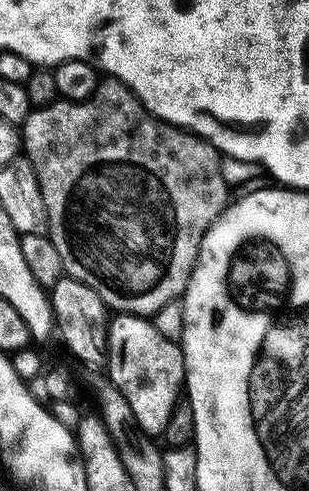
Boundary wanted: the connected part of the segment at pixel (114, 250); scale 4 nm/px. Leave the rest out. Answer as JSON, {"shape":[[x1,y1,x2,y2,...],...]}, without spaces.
{"shape":[[106,77,98,81,95,92,82,102,66,102,58,100,48,106,38,106,29,111,25,125,20,127,24,157,31,164,35,176,39,180,39,192,43,192,43,204,49,217,47,233,59,252,59,260,63,260,65,274,70,278,87,284,101,297,110,311,122,314,139,314,152,316,163,308,163,304,176,302,182,297,193,275,197,263,197,253,201,242,213,222,221,215,231,201,231,188,223,180,221,171,222,155,206,139,182,130,179,126,170,126,150,114,149,109,134,96,128,86,116,78]]}

